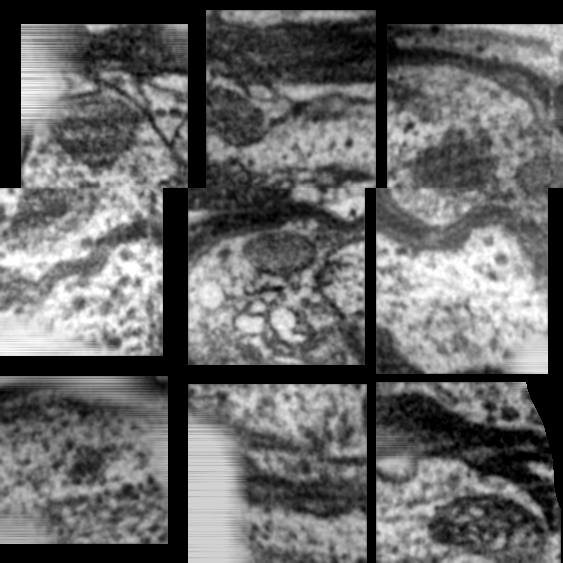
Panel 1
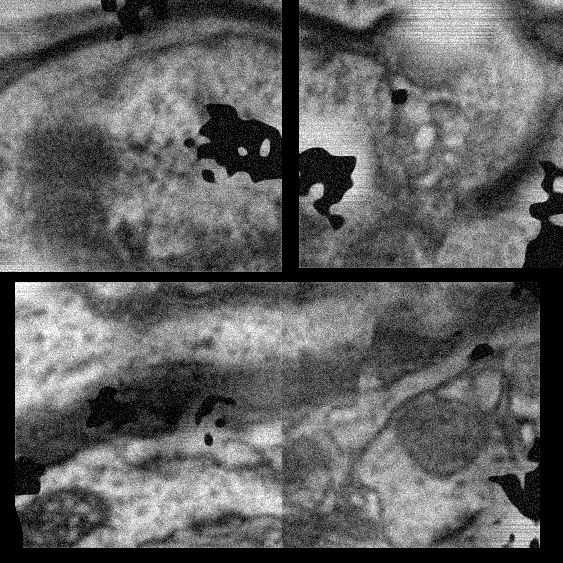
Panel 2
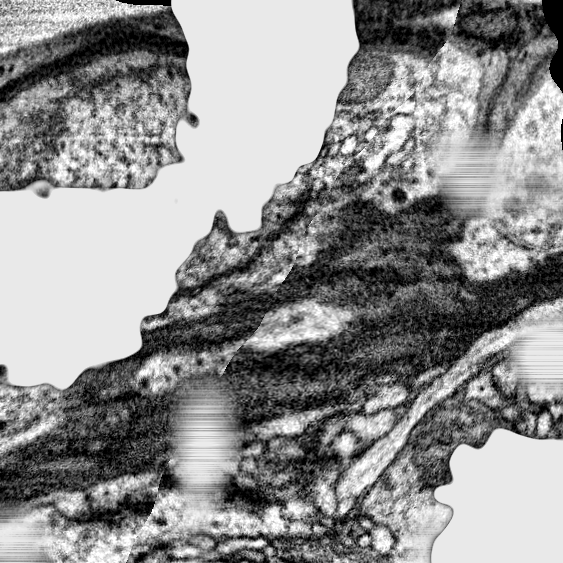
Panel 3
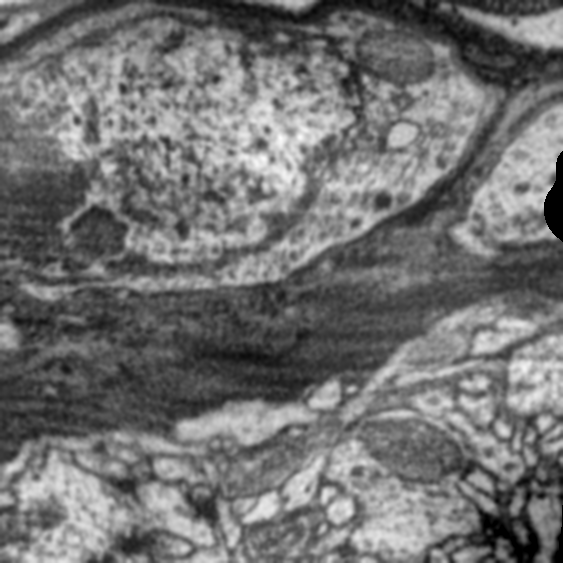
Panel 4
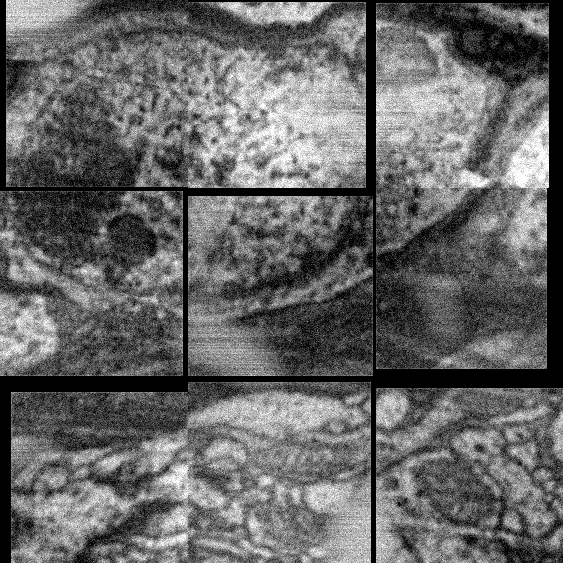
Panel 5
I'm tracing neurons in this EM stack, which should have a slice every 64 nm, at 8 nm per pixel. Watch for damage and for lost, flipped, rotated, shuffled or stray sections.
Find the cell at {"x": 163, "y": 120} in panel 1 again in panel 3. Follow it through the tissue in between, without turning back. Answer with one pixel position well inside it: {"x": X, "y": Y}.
{"x": 376, "y": 428}

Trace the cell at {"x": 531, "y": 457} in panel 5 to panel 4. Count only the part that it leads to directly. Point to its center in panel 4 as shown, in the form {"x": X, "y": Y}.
{"x": 481, "y": 407}

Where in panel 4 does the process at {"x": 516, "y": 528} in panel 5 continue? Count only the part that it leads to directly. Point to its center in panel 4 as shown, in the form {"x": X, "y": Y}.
{"x": 481, "y": 480}

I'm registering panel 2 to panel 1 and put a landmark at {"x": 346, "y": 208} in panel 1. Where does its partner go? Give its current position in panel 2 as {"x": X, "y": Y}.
{"x": 360, "y": 14}

